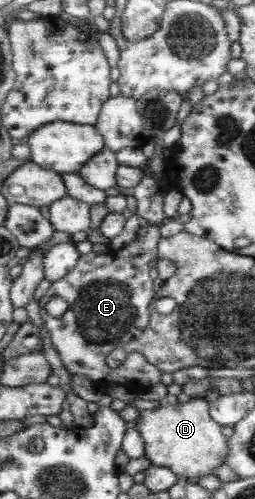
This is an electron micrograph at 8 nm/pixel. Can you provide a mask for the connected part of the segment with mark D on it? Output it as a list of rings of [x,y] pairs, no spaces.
[[[203,396],[174,405],[162,401],[154,409],[142,410],[135,422],[144,439],[145,457],[156,466],[169,468],[178,477],[194,482],[202,476],[212,476],[228,458],[228,437],[222,432],[222,425],[212,419],[210,402]]]

